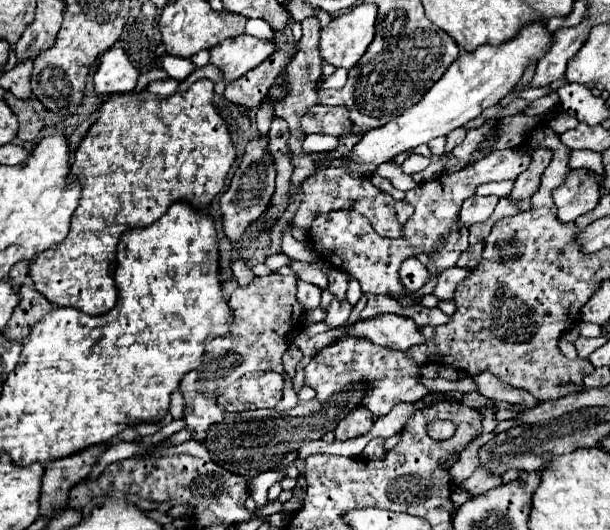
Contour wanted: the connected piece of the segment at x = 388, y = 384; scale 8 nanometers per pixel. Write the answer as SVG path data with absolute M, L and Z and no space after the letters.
M343 334L333 344L317 352L305 368L305 382L315 388L317 400L321 402L341 390L347 390L353 382L359 382L361 378L365 378L365 382L371 386L367 390L367 396L363 398L363 406L367 406L375 416L385 416L395 404L413 404L429 394L429 390L419 380L421 368L413 358L409 358L405 352L383 348L351 334Z

